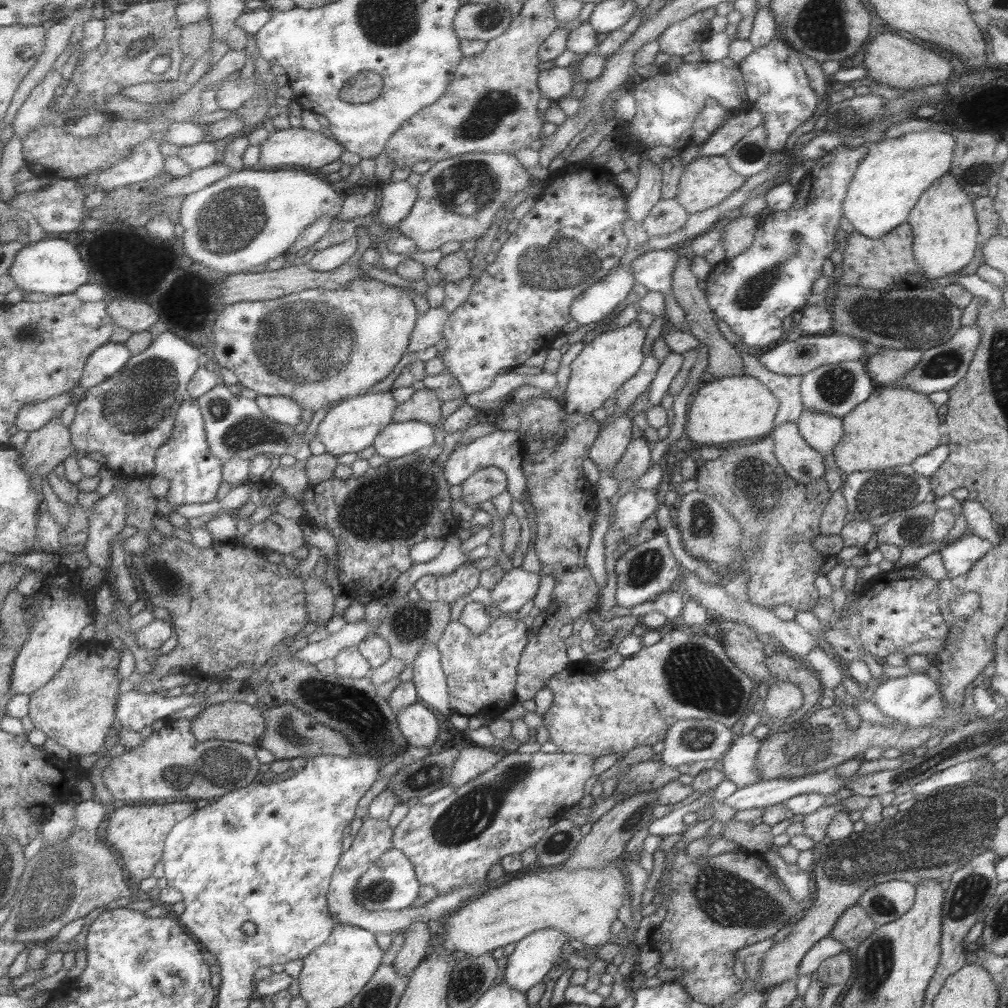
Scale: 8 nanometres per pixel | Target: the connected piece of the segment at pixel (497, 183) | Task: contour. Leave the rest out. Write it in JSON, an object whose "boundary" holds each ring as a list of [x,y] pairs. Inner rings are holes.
{"boundary":[[[465,152],[432,163],[416,186],[416,199],[410,208],[409,214],[397,224],[396,228],[401,235],[409,238],[415,244],[415,248],[421,252],[439,249],[446,242],[477,241],[489,228],[499,209],[506,205],[517,192],[521,192],[528,186],[531,174],[521,165],[515,154]]]}

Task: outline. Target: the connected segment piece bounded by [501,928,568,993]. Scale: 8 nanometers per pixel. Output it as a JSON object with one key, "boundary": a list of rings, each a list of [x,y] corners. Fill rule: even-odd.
{"boundary":[[[542,928],[530,932],[516,942],[514,951],[501,965],[504,981],[515,990],[526,992],[551,970],[560,959],[561,946],[568,940],[568,934],[554,928]]]}

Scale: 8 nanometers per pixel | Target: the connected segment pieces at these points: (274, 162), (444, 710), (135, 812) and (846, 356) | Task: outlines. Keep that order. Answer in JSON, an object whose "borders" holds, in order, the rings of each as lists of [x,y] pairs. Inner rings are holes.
{"borders":[[[[289,127],[277,129],[268,134],[268,137],[259,144],[260,155],[258,162],[262,168],[285,169],[285,168],[321,168],[337,160],[343,154],[341,144],[325,132],[315,132],[303,127]]],[[[424,644],[413,661],[412,667],[410,681],[415,685],[417,700],[449,720],[454,710],[449,704],[448,686],[436,645]]],[[[193,802],[159,804],[125,804],[125,808],[114,810],[108,820],[107,843],[114,846],[121,856],[121,862],[130,873],[130,878],[141,882],[155,874],[157,862],[162,861],[166,840],[179,820],[185,820],[197,810]]],[[[801,333],[801,338],[796,338],[793,341],[785,340],[781,344],[777,344],[774,348],[771,348],[771,350],[767,350],[765,353],[756,356],[762,366],[774,372],[773,374],[803,376],[806,372],[811,372],[811,370],[822,364],[862,360],[865,356],[863,343],[861,339],[837,333],[830,336],[804,335]]]]}

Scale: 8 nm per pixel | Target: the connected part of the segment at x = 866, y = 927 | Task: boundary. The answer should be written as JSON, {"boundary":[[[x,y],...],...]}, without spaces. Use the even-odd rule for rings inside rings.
{"boundary":[[[857,904],[845,909],[835,921],[829,936],[852,952],[876,927],[871,917]]]}

